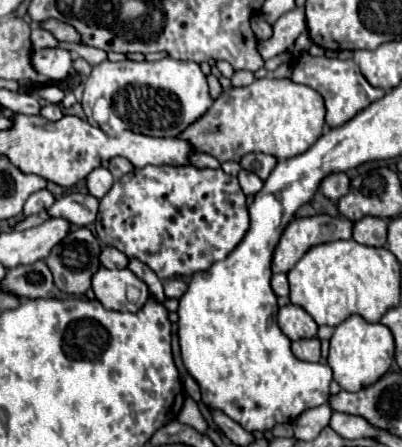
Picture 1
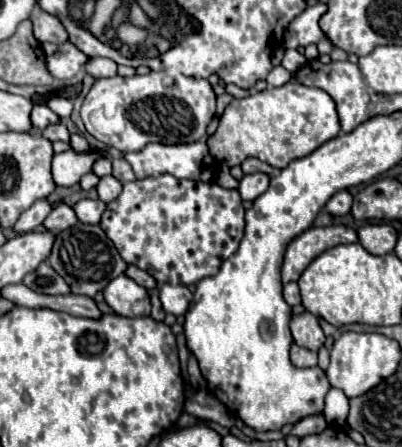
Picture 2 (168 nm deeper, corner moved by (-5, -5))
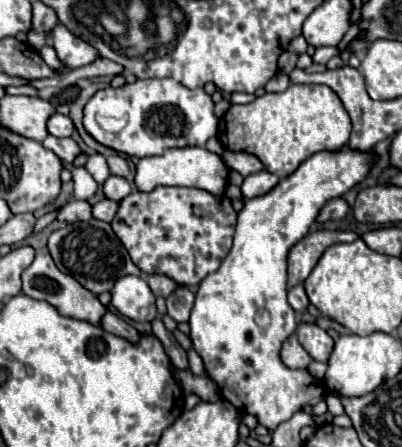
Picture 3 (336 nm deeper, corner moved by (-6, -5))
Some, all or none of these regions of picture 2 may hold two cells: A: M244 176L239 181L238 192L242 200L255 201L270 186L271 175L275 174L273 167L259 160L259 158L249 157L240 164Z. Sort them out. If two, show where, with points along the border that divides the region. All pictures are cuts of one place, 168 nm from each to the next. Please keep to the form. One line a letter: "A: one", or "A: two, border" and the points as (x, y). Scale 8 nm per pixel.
A: two, border (244, 175), (254, 171), (262, 171), (270, 176)

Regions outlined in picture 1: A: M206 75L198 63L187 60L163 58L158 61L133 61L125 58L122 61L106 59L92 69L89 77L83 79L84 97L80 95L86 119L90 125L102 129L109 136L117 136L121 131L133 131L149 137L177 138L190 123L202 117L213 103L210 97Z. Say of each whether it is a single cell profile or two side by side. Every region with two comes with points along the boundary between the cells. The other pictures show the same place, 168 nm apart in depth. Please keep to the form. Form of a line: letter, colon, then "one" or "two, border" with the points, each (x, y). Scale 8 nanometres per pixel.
A: one

